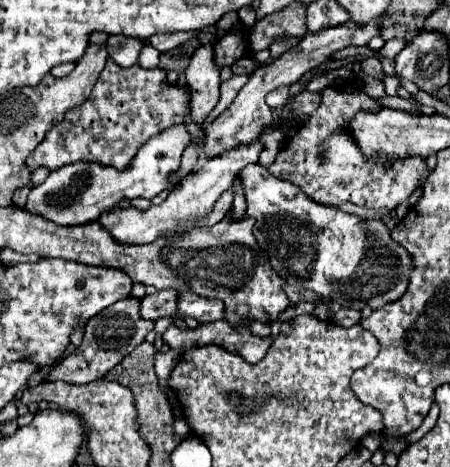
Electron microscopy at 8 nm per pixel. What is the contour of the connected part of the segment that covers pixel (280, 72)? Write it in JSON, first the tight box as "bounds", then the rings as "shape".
{"bounds":[204,20,378,158],"shape":[[[372,20],[366,26],[356,26],[354,22],[350,22],[350,24],[344,24],[344,26],[336,26],[332,30],[320,30],[320,34],[306,34],[304,40],[296,48],[284,52],[278,60],[268,62],[262,68],[258,68],[252,74],[252,78],[242,86],[242,90],[238,92],[238,96],[234,98],[230,108],[224,114],[220,114],[212,122],[212,126],[206,128],[204,150],[206,150],[208,158],[214,158],[216,154],[222,154],[226,150],[236,148],[238,144],[252,142],[252,140],[258,138],[258,134],[264,130],[264,126],[268,122],[272,122],[272,110],[264,102],[264,96],[270,90],[274,90],[278,86],[284,86],[284,84],[294,84],[302,74],[320,66],[322,62],[326,62],[330,58],[330,54],[334,54],[334,52],[338,52],[346,46],[366,46],[372,36],[378,36],[376,34],[376,20]]]}

